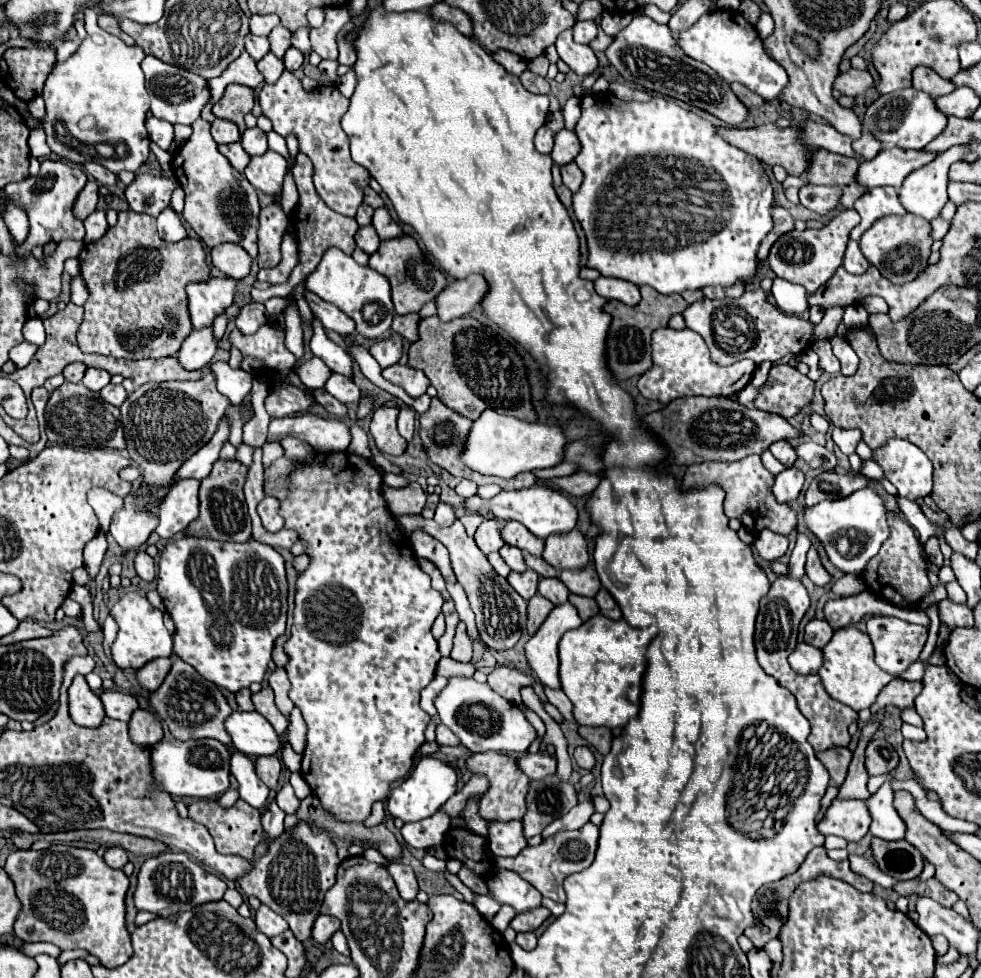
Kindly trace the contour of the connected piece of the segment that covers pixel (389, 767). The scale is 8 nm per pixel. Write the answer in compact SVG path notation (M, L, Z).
M330 452L330 454L314 454L312 460L296 462L294 470L288 474L290 494L280 502L280 516L284 518L284 528L294 530L298 540L304 542L304 554L310 556L308 568L296 580L296 606L294 606L294 624L292 636L284 644L284 652L288 656L288 664L284 666L290 678L290 700L294 706L302 710L304 722L308 726L308 742L302 758L302 776L310 784L312 794L316 794L326 810L330 810L338 820L346 822L364 822L370 816L370 808L376 800L384 800L390 792L390 784L404 778L412 766L412 758L418 748L424 744L424 730L430 722L430 716L420 708L420 690L426 688L436 672L436 664L440 660L438 642L434 640L430 628L440 614L444 604L440 592L430 586L430 576L420 570L416 554L412 550L410 538L400 530L400 524L388 510L388 504L382 494L382 474L380 470L366 458L360 458L352 452Z

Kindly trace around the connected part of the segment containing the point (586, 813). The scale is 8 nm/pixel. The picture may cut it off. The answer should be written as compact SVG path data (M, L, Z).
M592 800L580 802L580 804L576 804L568 814L564 814L564 816L558 818L558 820L554 820L554 822L542 832L542 836L548 838L550 834L556 834L556 832L560 832L560 830L578 830L578 828L582 828L582 826L590 820L590 816L592 816L594 812L596 812L596 810L594 810Z

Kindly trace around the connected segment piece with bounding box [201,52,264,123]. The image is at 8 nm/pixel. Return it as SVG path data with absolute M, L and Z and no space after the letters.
M242 52L242 54L238 56L238 60L234 60L234 62L226 68L226 72L224 72L222 76L210 80L212 98L203 108L201 117L209 123L213 123L216 117L212 114L212 106L222 98L224 88L226 88L228 84L242 84L242 86L248 86L248 88L256 88L256 86L262 84L262 82L264 82L264 78L262 78L262 74L260 74L258 68L256 68L254 58L252 58L248 52Z

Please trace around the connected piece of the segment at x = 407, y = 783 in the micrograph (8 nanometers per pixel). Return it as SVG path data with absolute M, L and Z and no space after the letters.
M424 756L412 776L408 780L404 780L402 784L398 784L390 796L388 796L388 812L394 816L394 818L402 818L404 822L418 822L418 820L424 820L424 818L430 818L440 806L444 806L444 802L456 794L456 782L458 782L458 776L456 776L456 768L446 764L444 760L440 758L434 758L434 756Z

